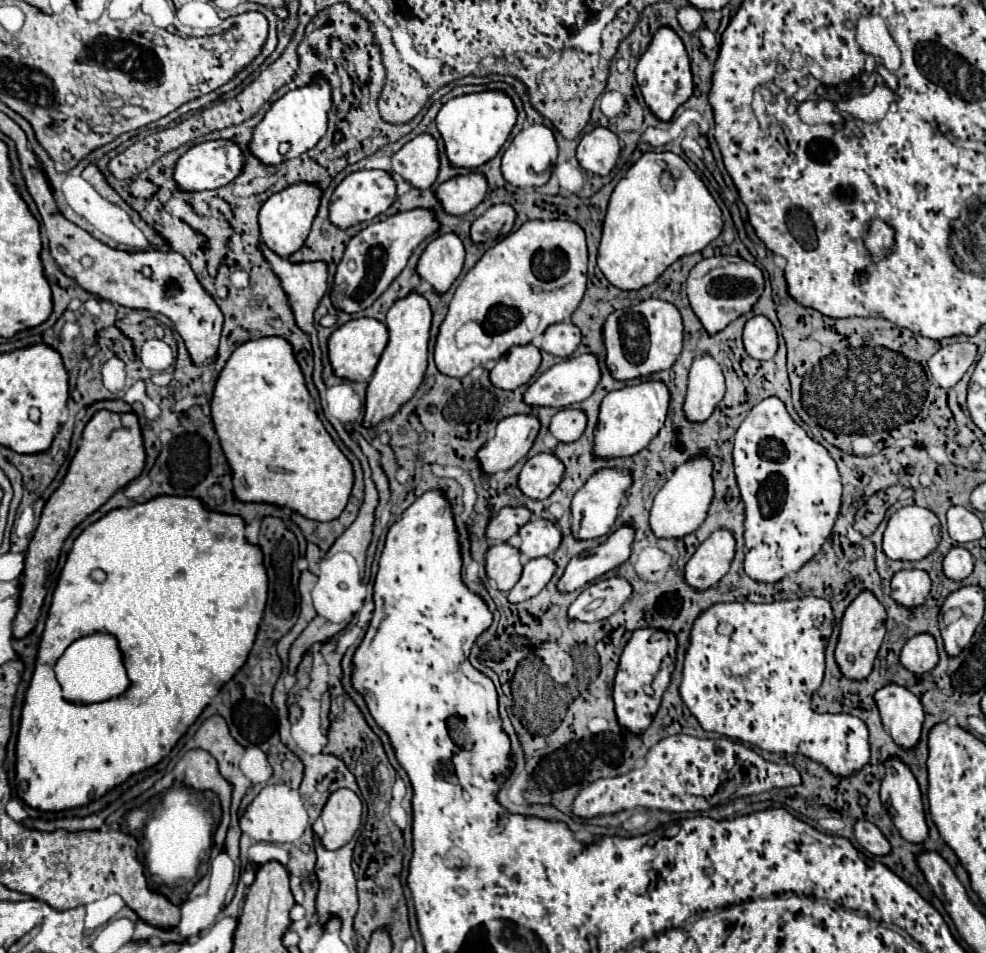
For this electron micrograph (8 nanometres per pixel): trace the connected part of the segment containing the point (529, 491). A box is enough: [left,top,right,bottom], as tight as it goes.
[518,453,564,499]

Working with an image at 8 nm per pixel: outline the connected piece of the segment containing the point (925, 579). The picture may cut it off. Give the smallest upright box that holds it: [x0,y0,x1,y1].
[892,569,930,609]

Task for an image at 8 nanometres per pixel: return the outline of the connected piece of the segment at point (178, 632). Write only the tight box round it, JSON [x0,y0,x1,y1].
[16,495,268,811]

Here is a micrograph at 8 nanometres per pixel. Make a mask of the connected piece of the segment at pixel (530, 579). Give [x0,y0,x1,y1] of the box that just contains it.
[508,557,556,603]

